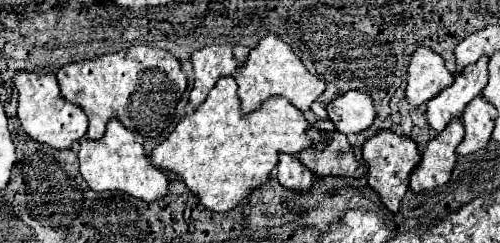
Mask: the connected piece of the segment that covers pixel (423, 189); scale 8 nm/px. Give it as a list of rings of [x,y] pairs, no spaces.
[[[451,121],[439,137],[429,139],[427,149],[411,175],[413,193],[427,193],[443,187],[451,179],[451,171],[455,167],[455,149],[463,141],[465,129],[461,121]]]

